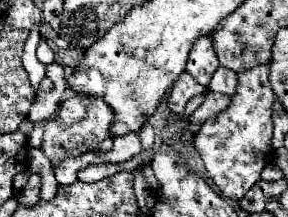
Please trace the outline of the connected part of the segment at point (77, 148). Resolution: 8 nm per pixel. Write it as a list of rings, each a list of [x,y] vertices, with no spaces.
[[[94,97],[66,99],[56,115],[44,123],[42,151],[52,161],[52,165],[58,165],[66,157],[80,157],[86,151],[94,151],[96,145],[108,137],[108,127],[112,121],[114,111],[102,101],[94,101]]]

